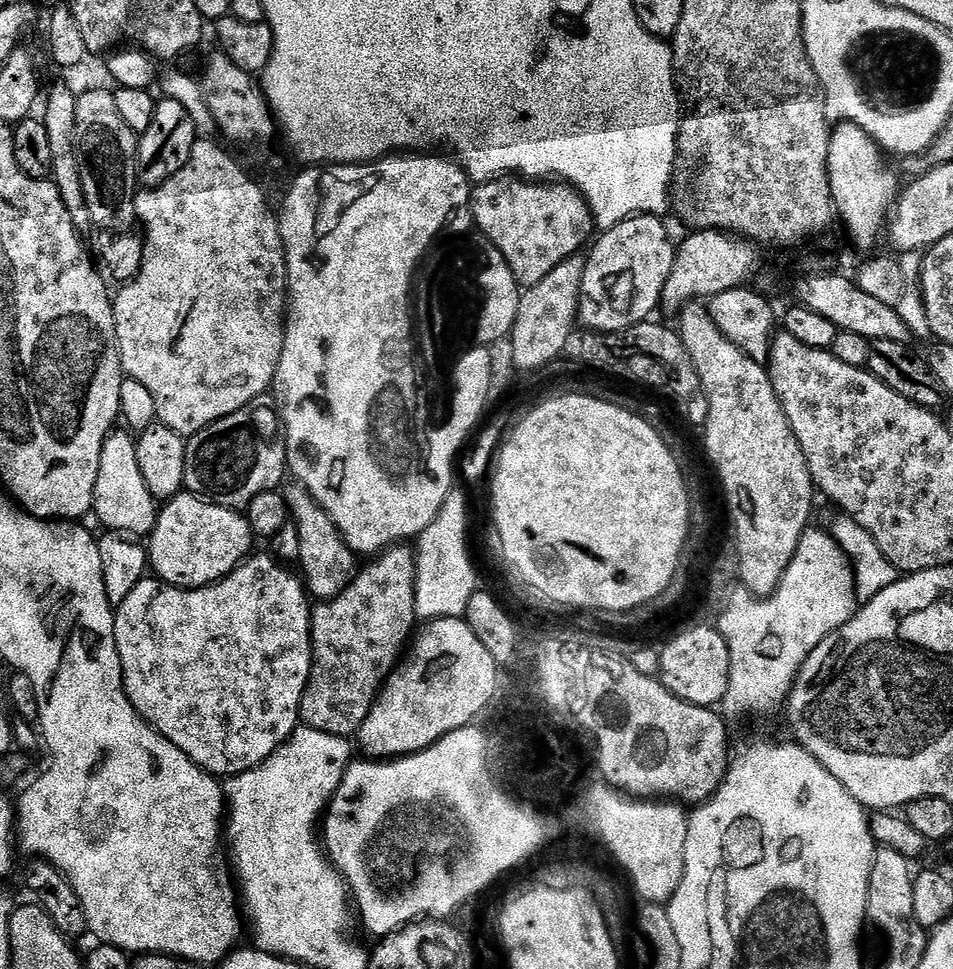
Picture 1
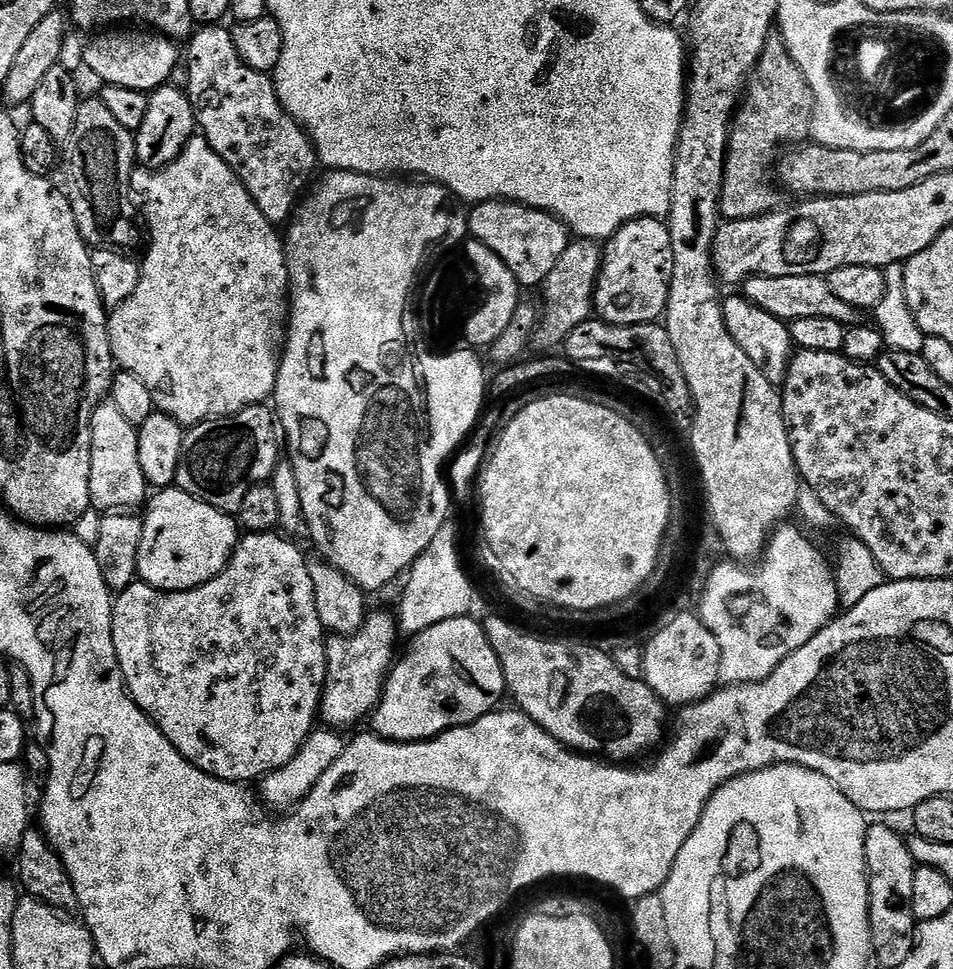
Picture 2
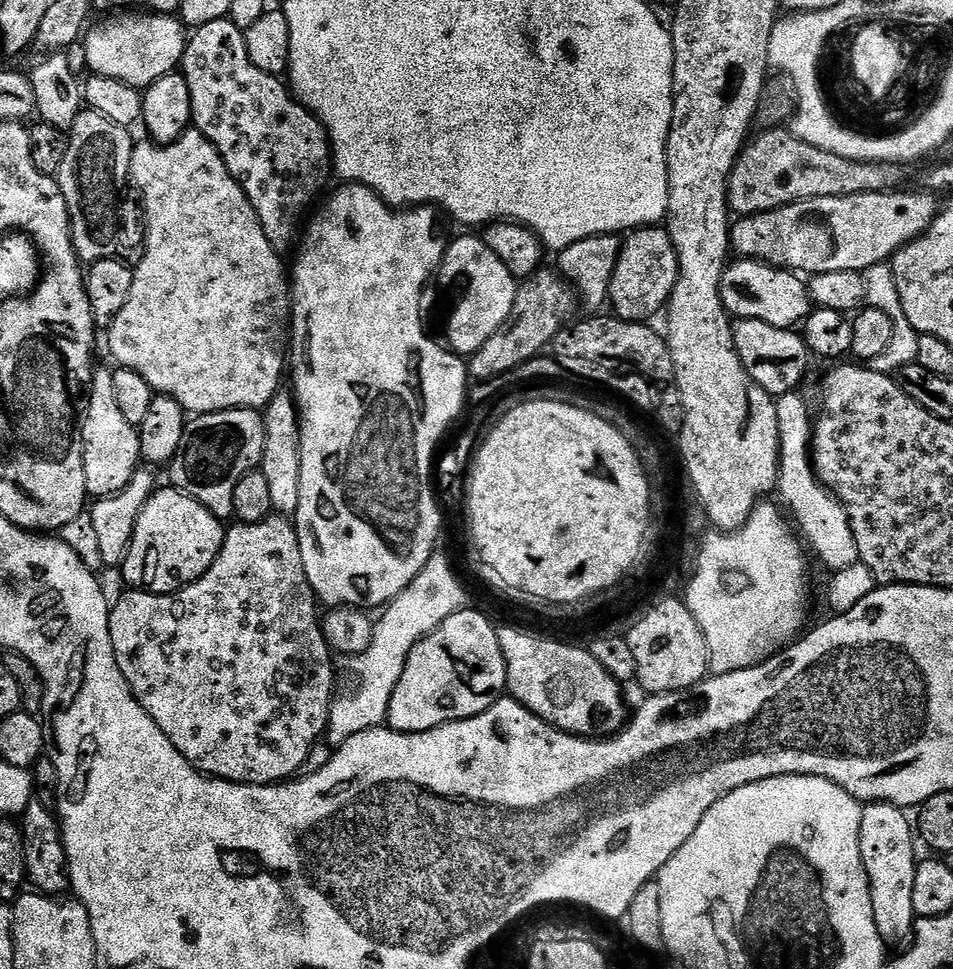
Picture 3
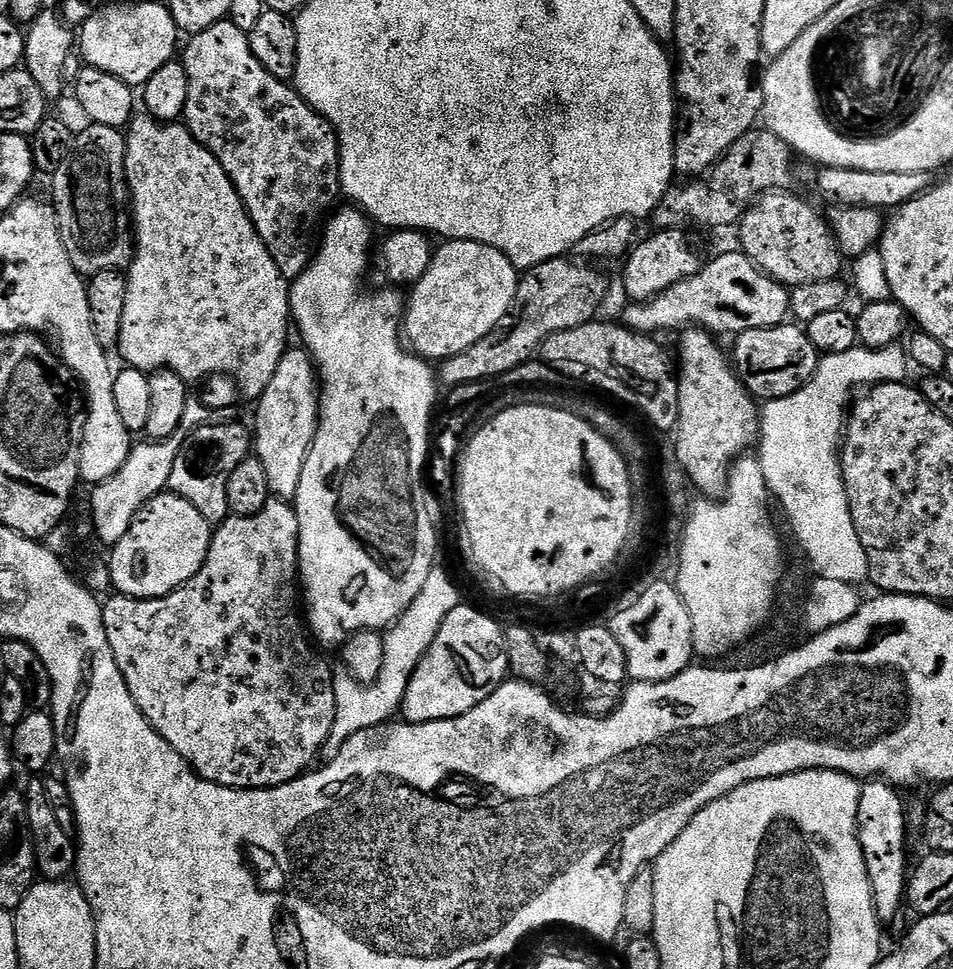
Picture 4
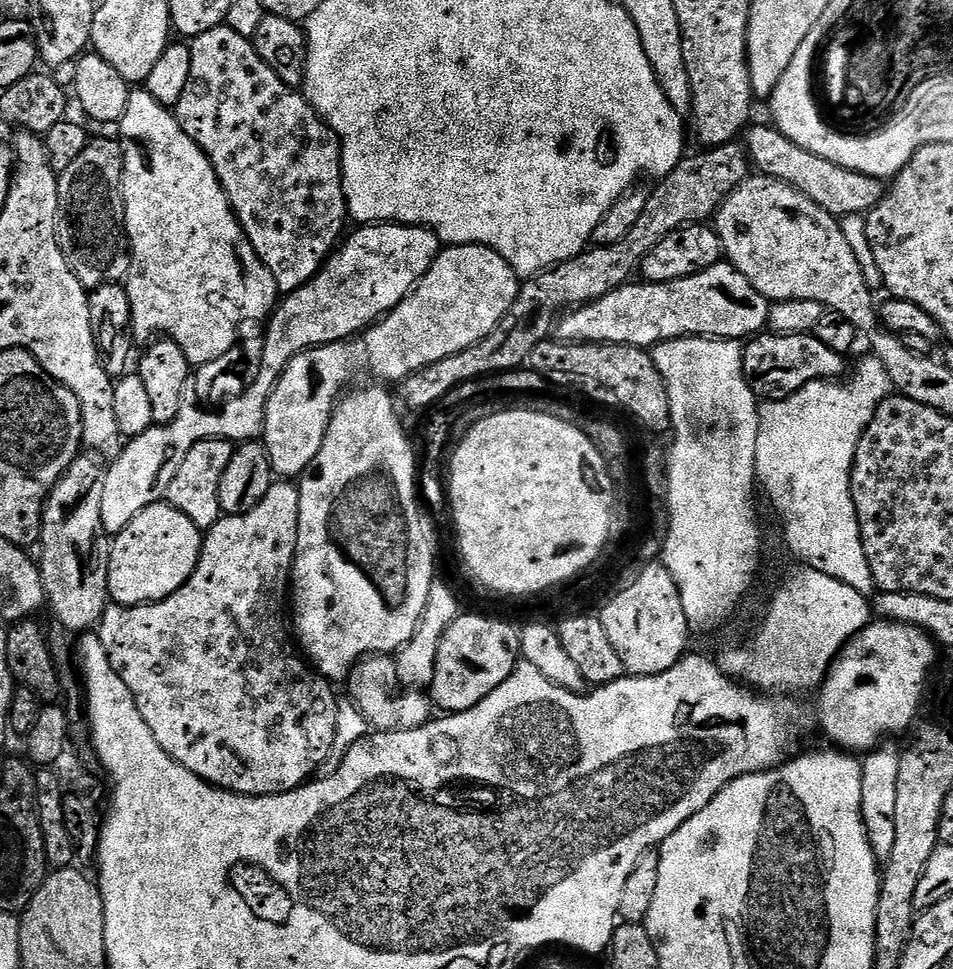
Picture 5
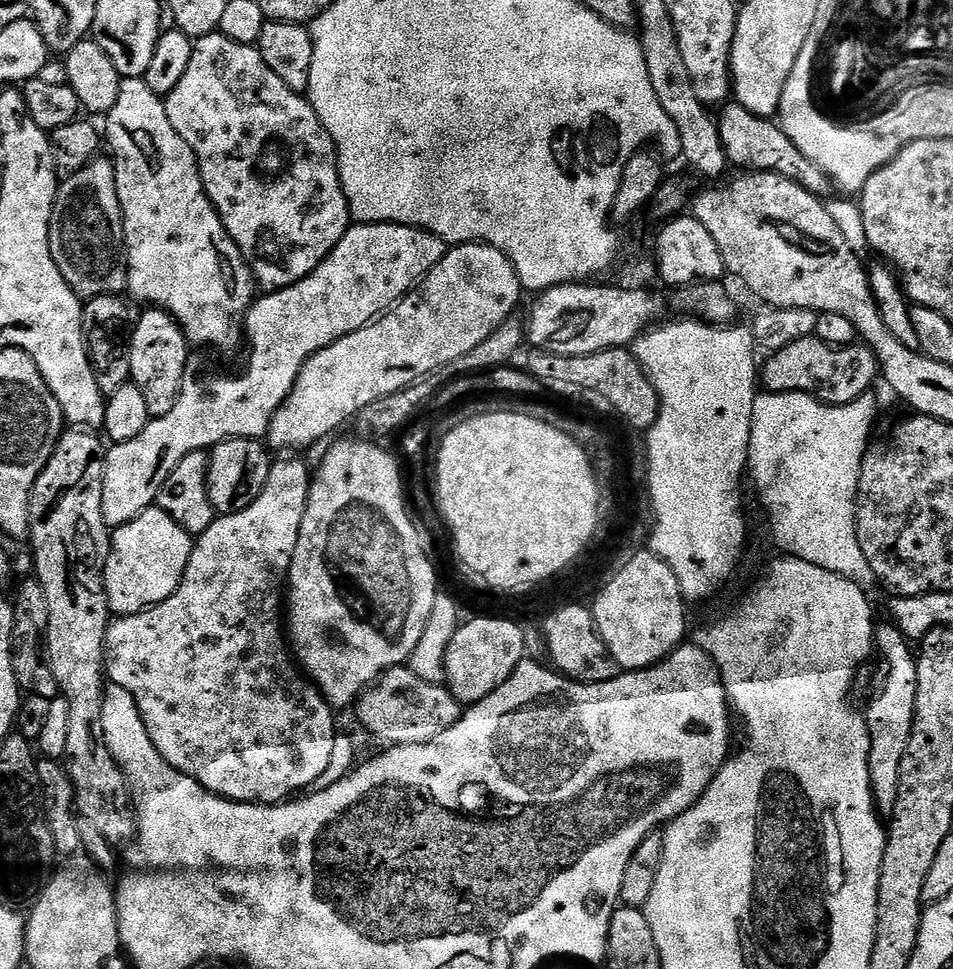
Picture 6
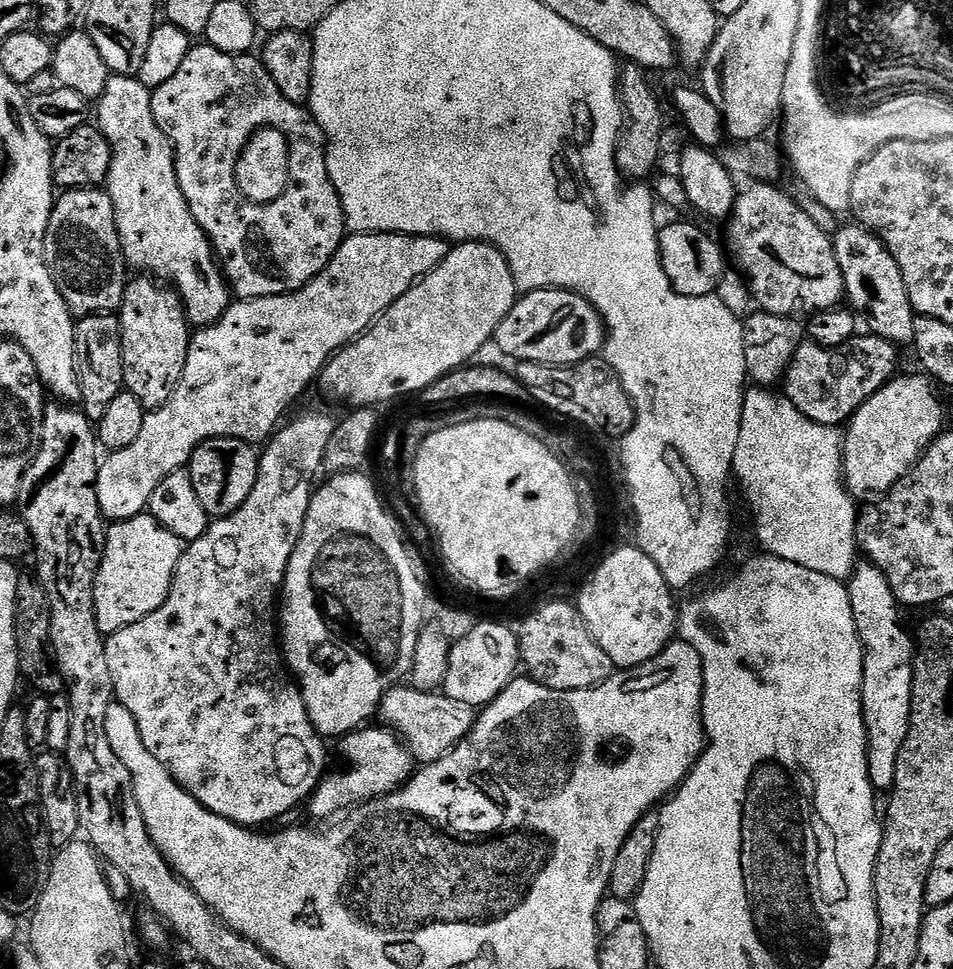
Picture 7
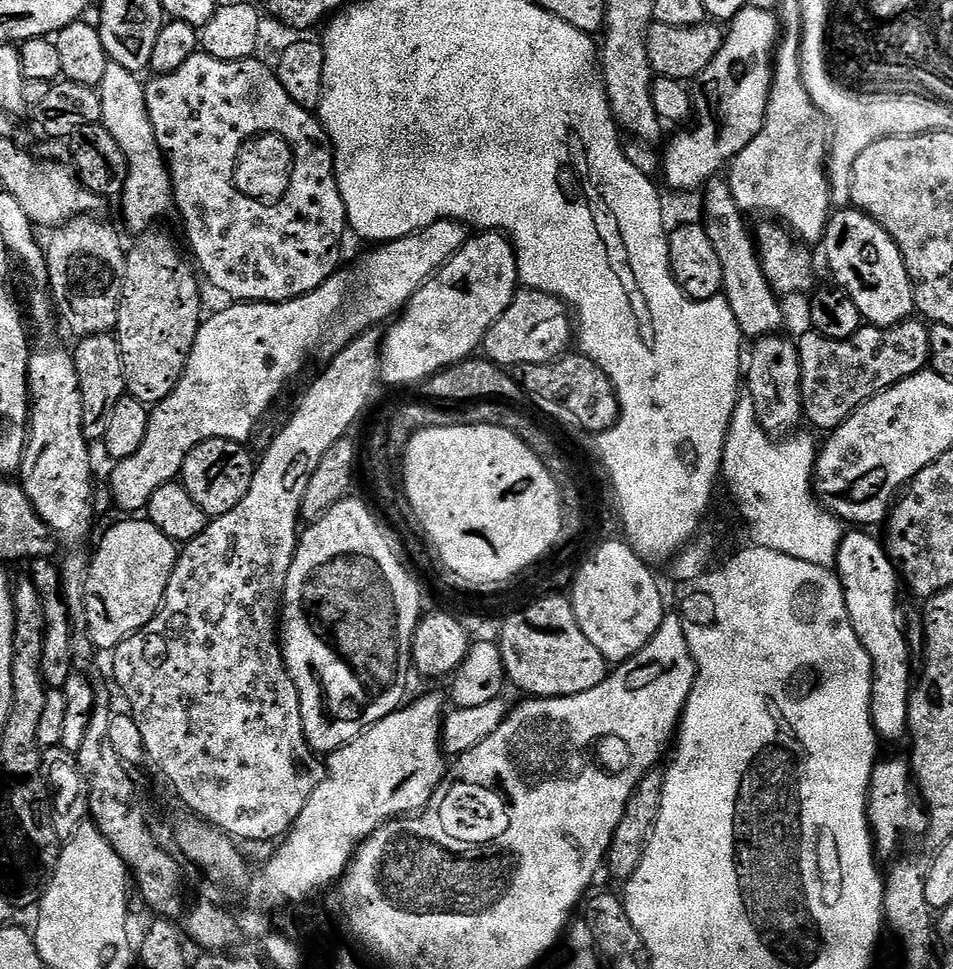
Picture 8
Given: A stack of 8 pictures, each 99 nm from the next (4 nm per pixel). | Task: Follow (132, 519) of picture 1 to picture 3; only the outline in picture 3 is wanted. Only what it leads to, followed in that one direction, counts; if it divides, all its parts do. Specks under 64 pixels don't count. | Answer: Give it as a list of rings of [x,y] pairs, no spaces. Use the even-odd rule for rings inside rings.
[[[97,367],[92,373],[92,387],[88,397],[88,406],[82,417],[80,429],[84,443],[84,465],[86,466],[86,490],[89,497],[113,496],[128,485],[134,478],[136,469],[141,467],[140,434],[137,425],[126,422],[122,409],[118,407],[118,393],[114,390],[113,369]]]

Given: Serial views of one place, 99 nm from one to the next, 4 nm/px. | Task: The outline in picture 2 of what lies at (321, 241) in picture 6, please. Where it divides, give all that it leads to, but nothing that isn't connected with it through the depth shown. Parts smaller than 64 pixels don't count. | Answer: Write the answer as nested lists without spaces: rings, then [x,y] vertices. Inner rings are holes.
[[[201,27],[186,47],[186,91],[190,106],[194,106],[199,135],[234,170],[268,221],[273,226],[287,225],[318,169],[312,137],[282,106],[273,77],[250,70],[238,58],[227,27]]]

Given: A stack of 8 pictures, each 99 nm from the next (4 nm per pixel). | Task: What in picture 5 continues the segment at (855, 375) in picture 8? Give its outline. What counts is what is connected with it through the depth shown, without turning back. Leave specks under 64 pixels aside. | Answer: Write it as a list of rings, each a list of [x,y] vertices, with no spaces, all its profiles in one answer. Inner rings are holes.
[[[768,330],[744,344],[744,377],[761,401],[784,400],[815,380],[835,381],[843,377],[850,368],[844,360],[847,359],[841,353],[830,350],[830,346],[822,346],[815,334],[779,336]]]

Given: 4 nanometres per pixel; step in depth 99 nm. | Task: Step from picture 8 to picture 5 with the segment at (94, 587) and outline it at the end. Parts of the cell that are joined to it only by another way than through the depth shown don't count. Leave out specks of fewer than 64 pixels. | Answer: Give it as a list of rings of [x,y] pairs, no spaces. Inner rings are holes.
[[[167,502],[146,506],[121,532],[115,533],[108,550],[108,595],[111,603],[131,606],[150,604],[174,594],[194,574],[198,566],[205,533],[182,510],[174,510]]]

